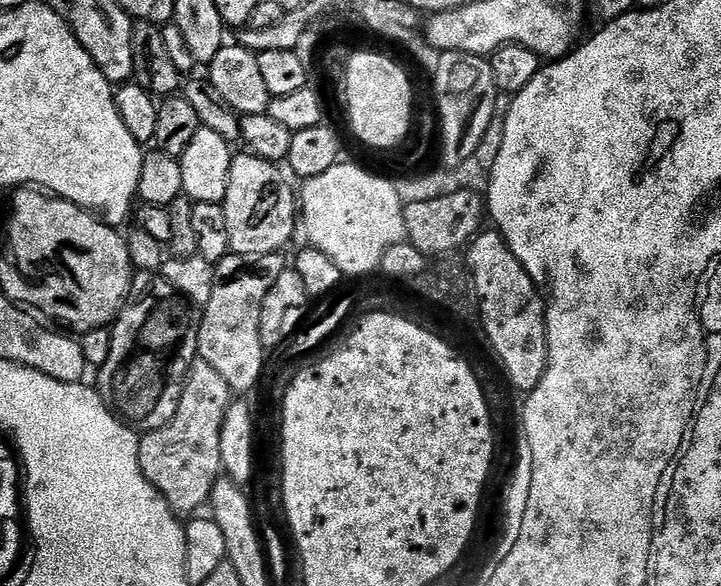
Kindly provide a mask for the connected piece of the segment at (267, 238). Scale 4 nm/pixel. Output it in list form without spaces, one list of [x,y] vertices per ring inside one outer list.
[[[251,154],[233,155],[230,166],[230,182],[226,186],[224,213],[226,214],[226,231],[230,234],[230,246],[237,256],[265,256],[271,252],[284,250],[287,244],[293,243],[298,227],[298,196],[288,185],[289,177],[279,172],[271,160],[263,160]]]

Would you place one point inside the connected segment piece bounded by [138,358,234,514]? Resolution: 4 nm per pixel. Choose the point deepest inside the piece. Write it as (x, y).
(183, 460)

